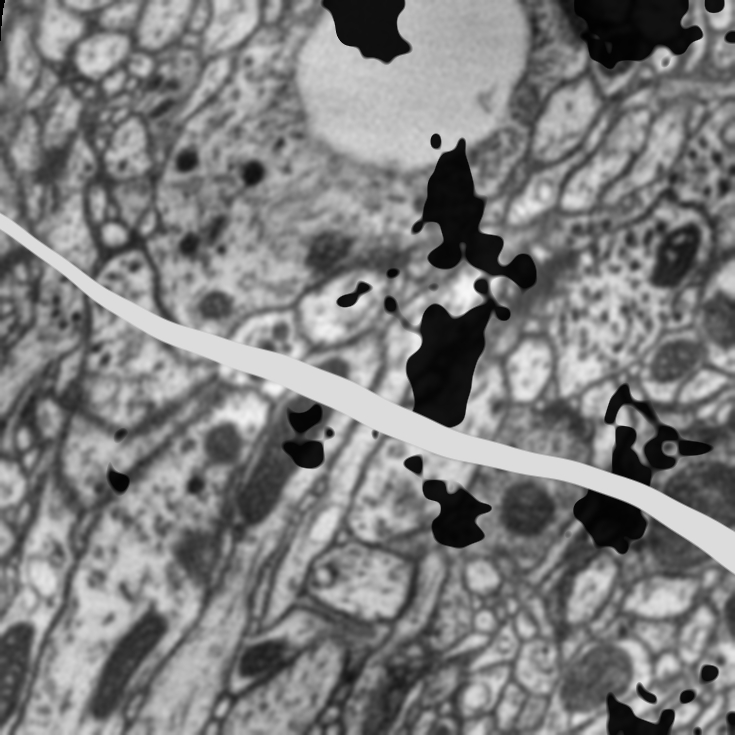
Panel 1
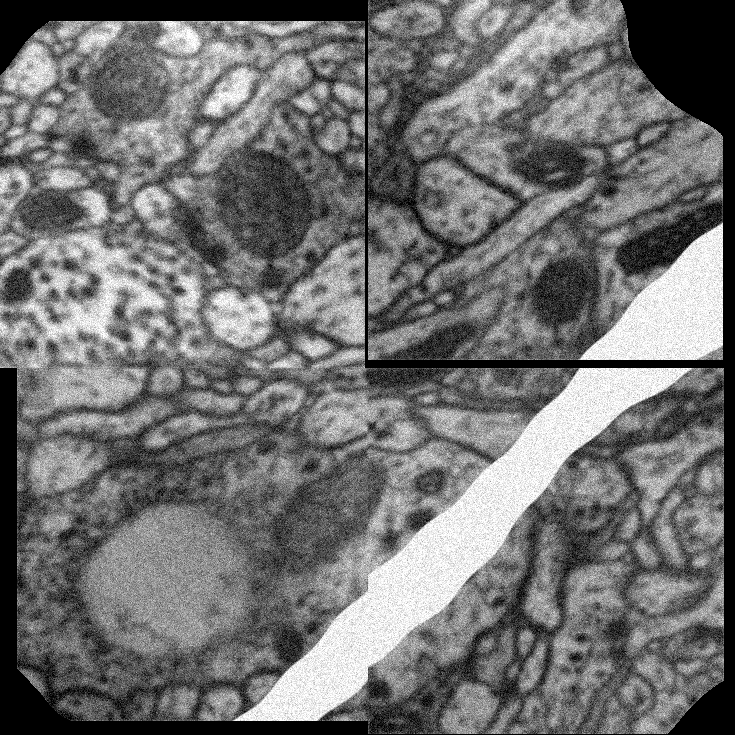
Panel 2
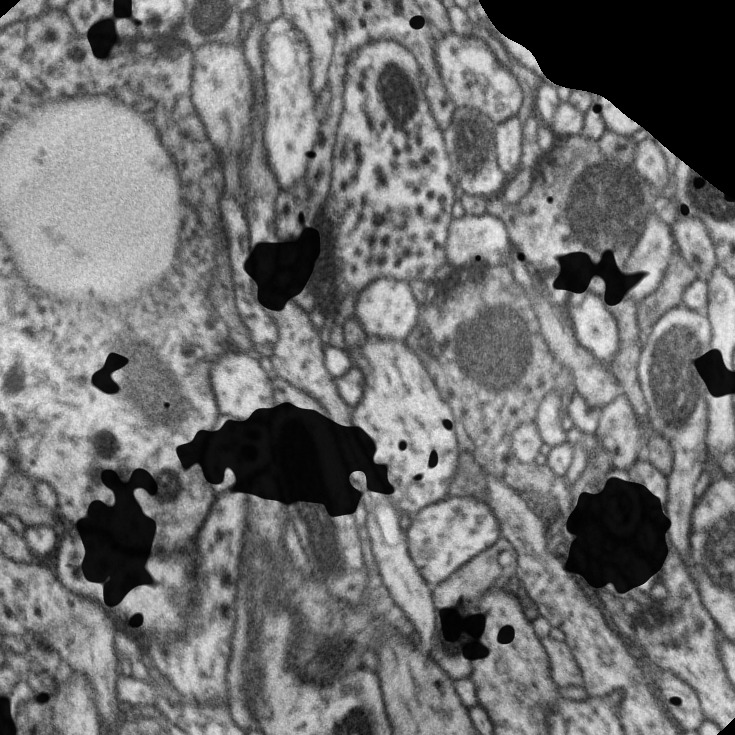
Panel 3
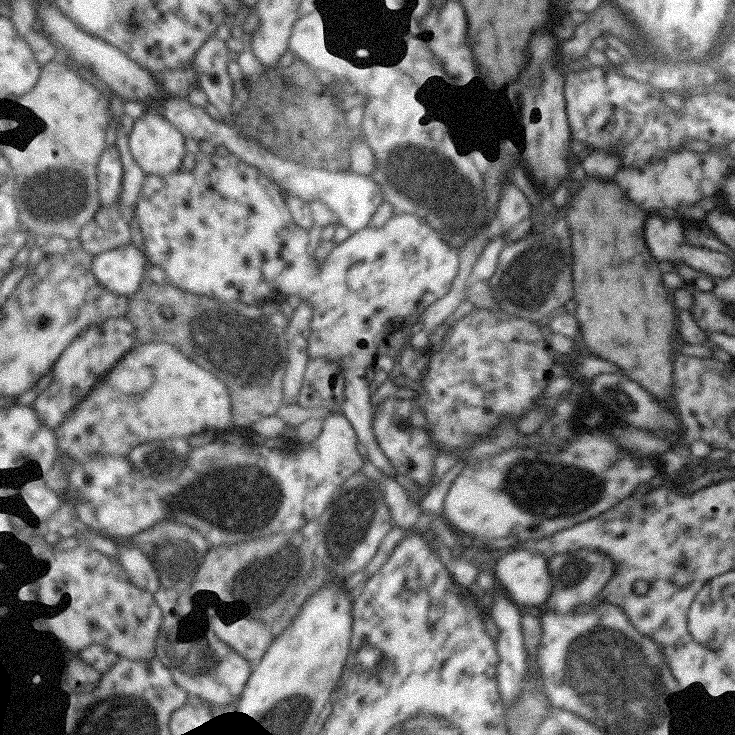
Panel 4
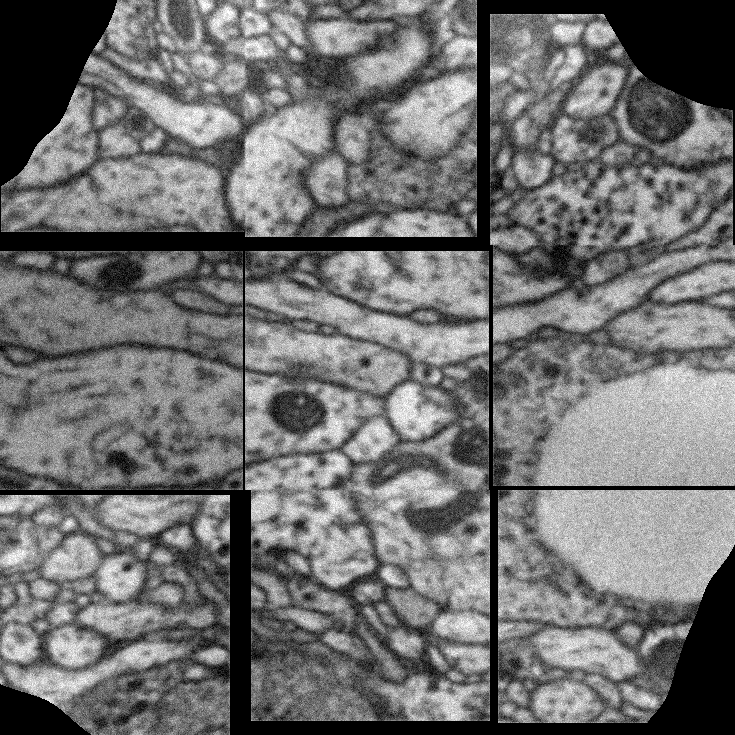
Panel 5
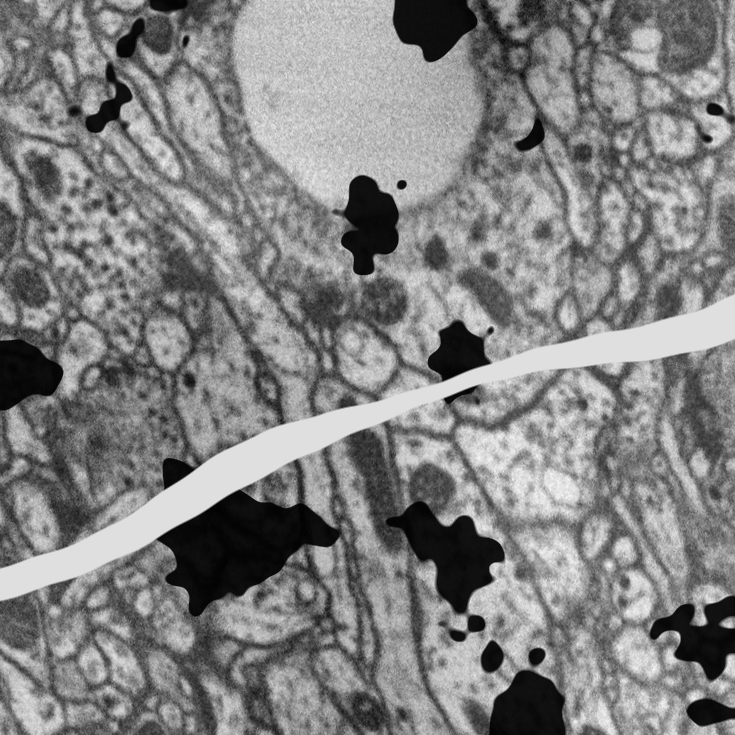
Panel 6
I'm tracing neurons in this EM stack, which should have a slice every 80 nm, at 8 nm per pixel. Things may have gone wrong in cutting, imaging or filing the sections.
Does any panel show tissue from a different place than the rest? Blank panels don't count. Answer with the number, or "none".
4

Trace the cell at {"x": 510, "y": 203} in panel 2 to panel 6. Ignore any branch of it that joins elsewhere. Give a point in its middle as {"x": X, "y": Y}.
{"x": 255, "y": 602}

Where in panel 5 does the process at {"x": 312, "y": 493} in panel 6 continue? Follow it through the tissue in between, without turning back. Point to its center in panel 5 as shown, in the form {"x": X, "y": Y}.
{"x": 581, "y": 310}

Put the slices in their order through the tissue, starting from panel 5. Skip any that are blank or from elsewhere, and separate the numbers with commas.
5, 6, 1, 3, 2

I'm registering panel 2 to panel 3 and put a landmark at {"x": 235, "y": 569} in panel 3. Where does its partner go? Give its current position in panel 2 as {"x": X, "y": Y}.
{"x": 495, "y": 412}

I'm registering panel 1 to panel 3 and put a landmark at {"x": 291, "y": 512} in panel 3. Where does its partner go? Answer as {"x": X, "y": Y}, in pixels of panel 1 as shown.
{"x": 255, "y": 447}

